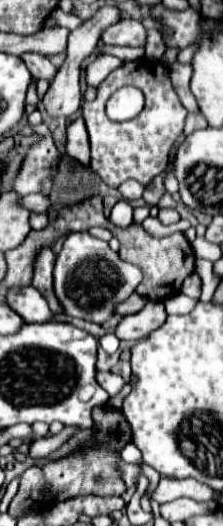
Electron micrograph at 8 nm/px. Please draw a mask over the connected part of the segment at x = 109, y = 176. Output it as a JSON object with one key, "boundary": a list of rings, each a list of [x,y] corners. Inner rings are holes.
{"boundary":[[[146,58],[136,62],[124,62],[112,74],[108,74],[108,78],[98,86],[96,100],[84,102],[82,112],[84,112],[84,122],[92,144],[90,166],[102,176],[102,180],[110,188],[118,188],[122,182],[130,178],[146,186],[154,176],[162,174],[168,164],[170,146],[182,134],[184,118],[188,114],[170,84],[168,68],[162,66],[160,62],[146,60]],[[122,86],[136,86],[138,90],[142,90],[146,104],[136,118],[128,122],[112,122],[108,120],[104,106],[106,106],[106,100]]]}

